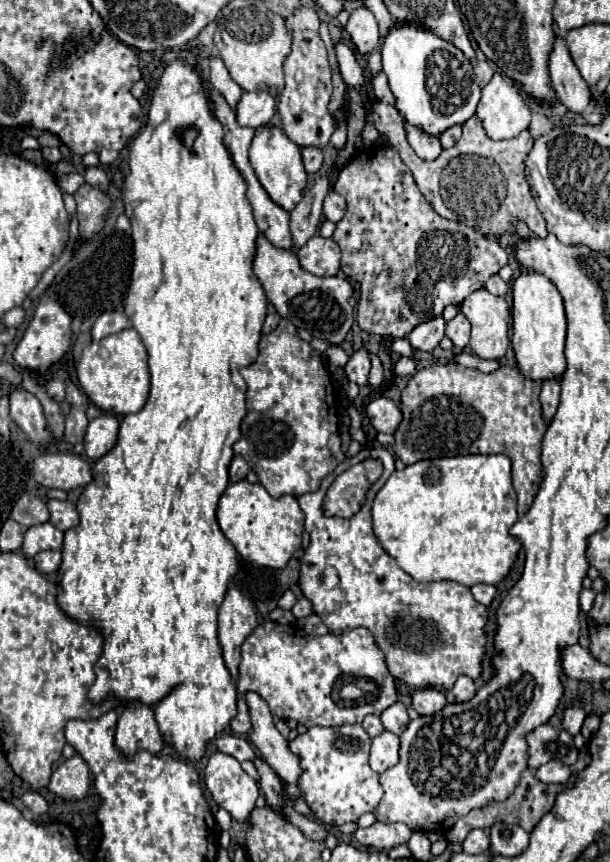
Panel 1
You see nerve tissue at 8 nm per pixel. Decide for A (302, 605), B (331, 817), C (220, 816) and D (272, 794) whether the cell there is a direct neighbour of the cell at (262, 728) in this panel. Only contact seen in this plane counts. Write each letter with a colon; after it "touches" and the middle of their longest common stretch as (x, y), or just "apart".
A: apart
B: touches (300, 768)
C: apart
D: touches (276, 774)

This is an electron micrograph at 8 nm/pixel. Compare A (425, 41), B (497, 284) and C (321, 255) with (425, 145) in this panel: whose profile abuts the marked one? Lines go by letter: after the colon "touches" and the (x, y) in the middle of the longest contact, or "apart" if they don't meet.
A: touches (419, 128)
B: apart
C: apart

